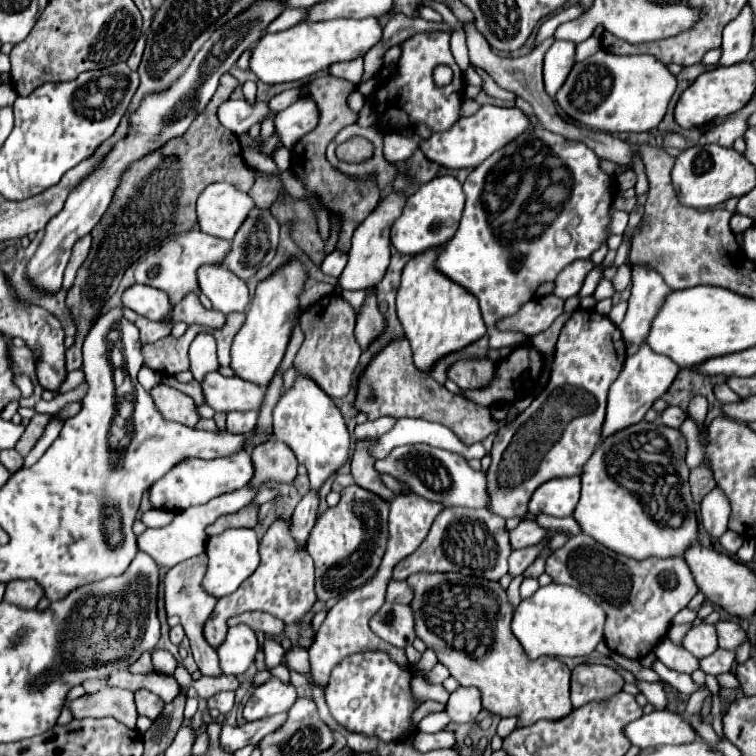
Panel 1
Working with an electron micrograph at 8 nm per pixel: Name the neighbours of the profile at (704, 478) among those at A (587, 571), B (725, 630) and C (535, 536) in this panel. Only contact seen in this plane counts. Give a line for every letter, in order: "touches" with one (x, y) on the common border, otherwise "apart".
A: apart
B: apart
C: apart

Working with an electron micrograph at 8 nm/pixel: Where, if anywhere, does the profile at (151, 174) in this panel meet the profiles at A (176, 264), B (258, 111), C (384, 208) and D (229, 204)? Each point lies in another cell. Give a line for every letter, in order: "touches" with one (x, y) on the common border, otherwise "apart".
A: touches (165, 241)
B: touches (221, 122)
C: apart
D: touches (211, 184)

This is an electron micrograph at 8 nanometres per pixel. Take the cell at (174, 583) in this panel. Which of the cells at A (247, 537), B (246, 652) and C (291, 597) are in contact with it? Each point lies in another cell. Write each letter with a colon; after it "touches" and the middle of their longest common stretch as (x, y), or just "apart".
A: touches (204, 577)
B: touches (218, 659)
C: touches (204, 626)

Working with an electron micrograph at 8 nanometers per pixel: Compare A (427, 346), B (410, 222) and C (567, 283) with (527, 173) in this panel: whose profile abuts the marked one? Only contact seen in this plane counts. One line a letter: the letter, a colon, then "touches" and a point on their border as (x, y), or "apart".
A: touches (461, 286)
B: touches (461, 215)
C: touches (569, 264)

